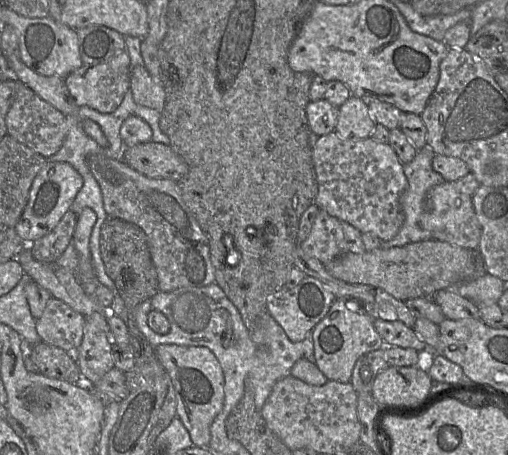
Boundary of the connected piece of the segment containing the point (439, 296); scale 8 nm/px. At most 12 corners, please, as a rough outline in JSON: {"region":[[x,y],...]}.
{"region":[[453,289],[432,297],[446,319],[480,318],[478,305]]}

